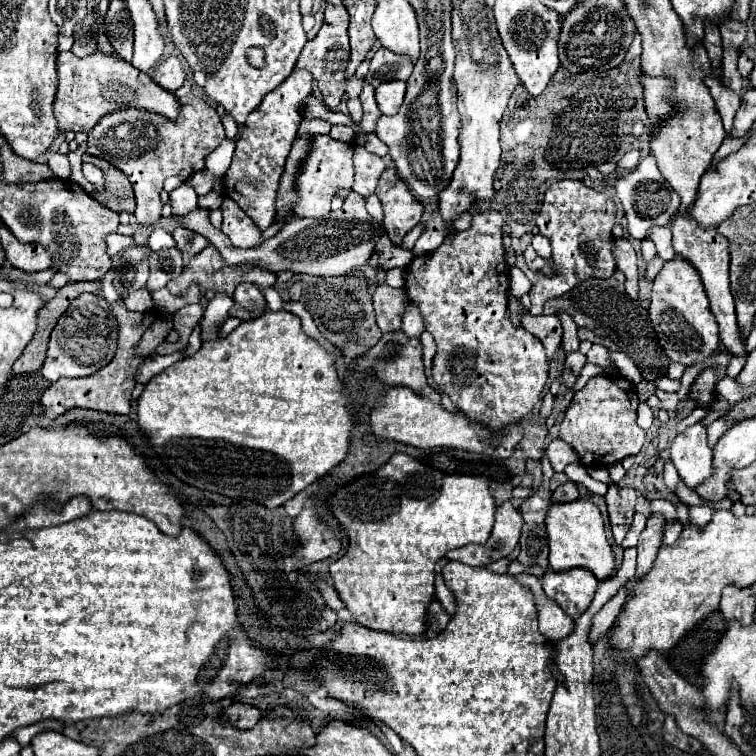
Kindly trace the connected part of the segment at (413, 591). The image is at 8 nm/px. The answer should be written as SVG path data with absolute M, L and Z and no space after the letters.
M393 454L375 472L361 474L349 484L339 486L327 496L327 506L349 538L347 552L329 566L333 588L359 624L395 636L417 636L425 632L427 604L435 596L435 564L453 548L471 542L483 544L489 538L495 516L495 500L489 494L487 478L443 474L407 454Z

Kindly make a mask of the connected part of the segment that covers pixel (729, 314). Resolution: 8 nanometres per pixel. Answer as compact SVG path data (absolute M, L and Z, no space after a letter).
M675 220L673 228L673 248L679 256L689 260L701 274L707 298L711 302L711 312L719 324L719 336L721 336L721 346L731 358L745 358L747 356L747 340L741 334L741 326L737 322L735 314L735 300L731 296L729 288L729 250L727 250L727 240L717 234L715 228L711 232L703 232L703 228L695 228L691 220Z

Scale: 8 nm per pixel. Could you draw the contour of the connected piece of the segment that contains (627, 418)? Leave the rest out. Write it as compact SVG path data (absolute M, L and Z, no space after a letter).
M595 376L575 392L561 422L559 438L577 450L579 462L587 468L611 466L625 456L635 456L645 442L645 430L637 426L637 404L639 398L633 384L617 384L611 378Z

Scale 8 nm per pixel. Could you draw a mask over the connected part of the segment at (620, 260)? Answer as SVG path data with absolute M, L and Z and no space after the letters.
M615 238L615 244L613 244L613 256L615 256L615 264L617 264L617 270L625 274L627 282L625 282L625 290L629 294L629 298L637 300L637 282L639 282L639 276L637 276L637 254L635 254L635 248L631 246L631 242L627 238Z

